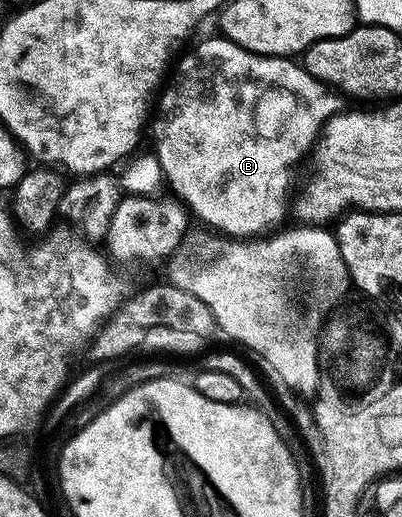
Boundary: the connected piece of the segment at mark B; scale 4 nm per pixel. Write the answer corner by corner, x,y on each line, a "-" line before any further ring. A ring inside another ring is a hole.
223,36
215,37
198,43
192,51
189,49
175,63
174,69
171,71
170,77
159,95
158,105
155,107
154,117
150,122
152,138
156,141
154,153
158,164
161,165
163,181
166,183
167,189
170,188
177,194
173,195
183,203
189,215
195,221
196,218
200,221
197,223
203,224
205,227
211,228
213,231
233,240
252,240
257,236
264,236
269,232
275,231
281,225
279,222
287,216
288,197
292,194
292,166
298,165
311,150
313,153
314,147
317,145
326,125
336,115
341,113
340,100
342,98
331,86
327,86
325,82
320,82
314,76
310,76
310,72
306,72
303,65
291,57
271,58
265,54
255,54
238,44
234,44
229,38

